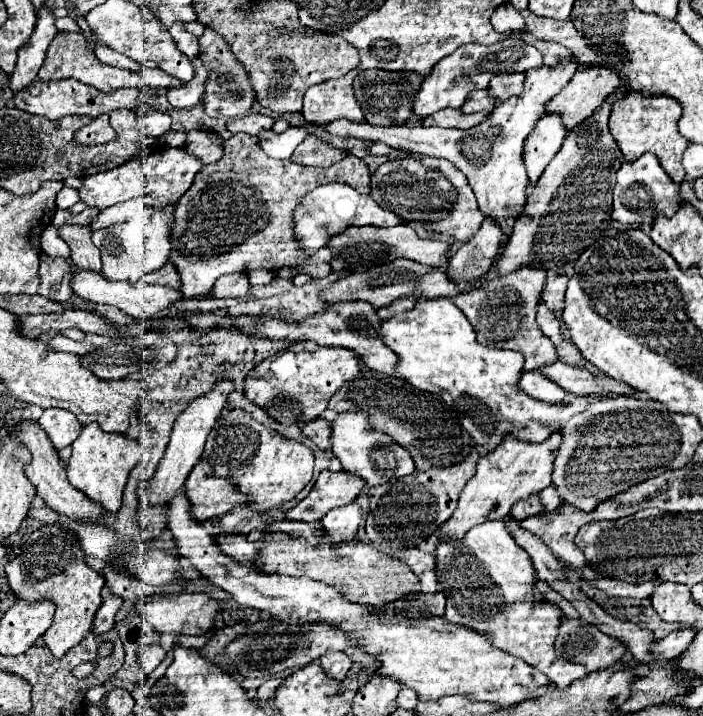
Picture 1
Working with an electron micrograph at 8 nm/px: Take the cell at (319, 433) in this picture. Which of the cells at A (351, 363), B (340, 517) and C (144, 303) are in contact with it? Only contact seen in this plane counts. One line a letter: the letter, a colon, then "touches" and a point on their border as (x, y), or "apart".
A: touches (310, 420)
B: apart
C: apart

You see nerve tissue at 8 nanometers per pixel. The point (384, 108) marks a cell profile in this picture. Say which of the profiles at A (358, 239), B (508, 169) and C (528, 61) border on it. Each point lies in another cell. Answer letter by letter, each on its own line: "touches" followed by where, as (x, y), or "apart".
A: apart
B: touches (384, 126)
C: touches (416, 94)

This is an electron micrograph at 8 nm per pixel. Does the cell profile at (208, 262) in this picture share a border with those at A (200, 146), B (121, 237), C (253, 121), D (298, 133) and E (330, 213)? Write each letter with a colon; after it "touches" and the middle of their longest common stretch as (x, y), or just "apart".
A: touches (220, 158)
B: touches (171, 230)
C: touches (246, 132)
D: touches (267, 154)
E: touches (307, 195)

